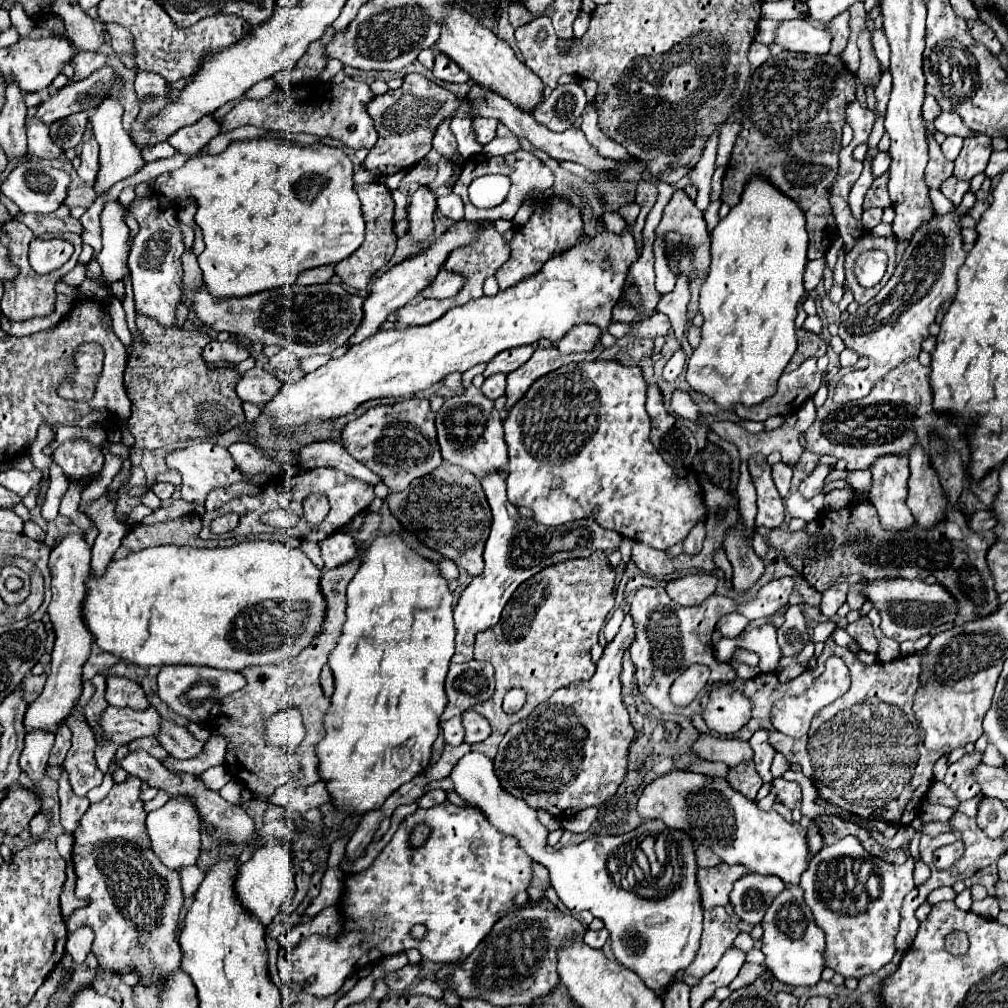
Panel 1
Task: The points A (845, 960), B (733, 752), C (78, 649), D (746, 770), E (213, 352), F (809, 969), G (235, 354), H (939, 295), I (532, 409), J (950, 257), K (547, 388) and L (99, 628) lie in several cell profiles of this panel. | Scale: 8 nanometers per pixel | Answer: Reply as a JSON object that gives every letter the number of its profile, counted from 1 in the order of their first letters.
{"A":1,"B":2,"C":3,"D":4,"E":5,"F":6,"G":5,"H":7,"I":8,"J":7,"K":8,"L":9}

